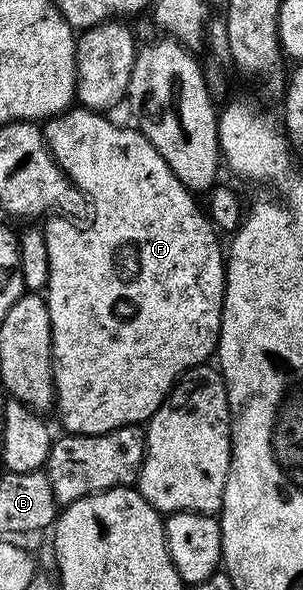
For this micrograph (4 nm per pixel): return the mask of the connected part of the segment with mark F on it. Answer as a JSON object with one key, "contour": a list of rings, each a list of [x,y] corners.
{"contour":[[[73,107],[68,111],[59,113],[55,117],[48,118],[43,125],[43,134],[45,142],[49,145],[49,150],[53,158],[57,160],[57,166],[66,173],[70,181],[81,190],[82,194],[93,204],[93,222],[86,229],[80,229],[76,225],[76,220],[66,219],[61,215],[53,215],[44,222],[45,242],[47,243],[47,263],[49,264],[49,284],[47,286],[47,300],[49,302],[49,314],[51,315],[51,339],[53,340],[53,392],[55,394],[55,414],[61,420],[62,430],[65,433],[78,433],[79,435],[99,435],[106,433],[112,429],[118,429],[124,425],[141,425],[148,422],[153,412],[165,402],[169,396],[170,389],[173,388],[175,382],[180,378],[181,374],[188,369],[194,369],[196,365],[208,362],[214,356],[217,348],[217,336],[221,334],[221,308],[223,307],[223,299],[225,298],[225,259],[226,254],[223,252],[223,241],[219,236],[218,230],[214,229],[212,221],[209,220],[206,210],[197,206],[198,198],[186,189],[183,183],[179,183],[179,179],[171,171],[171,167],[167,167],[167,163],[163,159],[163,155],[159,155],[159,151],[155,151],[155,147],[151,147],[151,143],[141,134],[140,129],[125,125],[116,125],[113,121],[108,121],[106,114],[101,111],[94,111],[84,107]]]}

